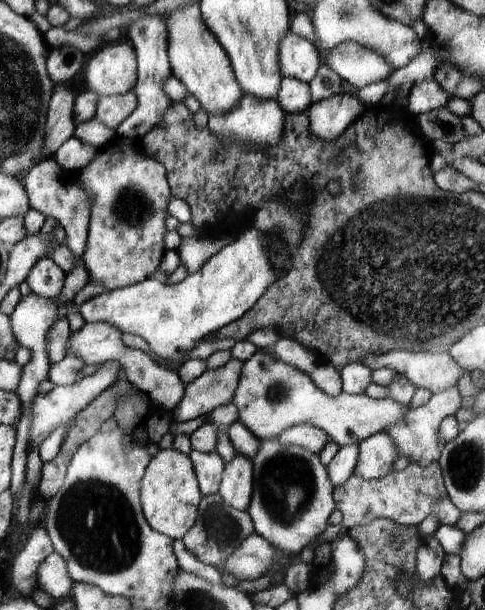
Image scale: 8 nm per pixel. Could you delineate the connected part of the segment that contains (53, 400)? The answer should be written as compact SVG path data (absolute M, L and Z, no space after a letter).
M104 362L103 366L92 376L83 377L73 386L57 386L47 394L39 394L31 401L31 428L59 428L63 422L69 422L82 408L95 400L101 392L107 390L117 381L117 372L121 371L121 364L117 362Z

